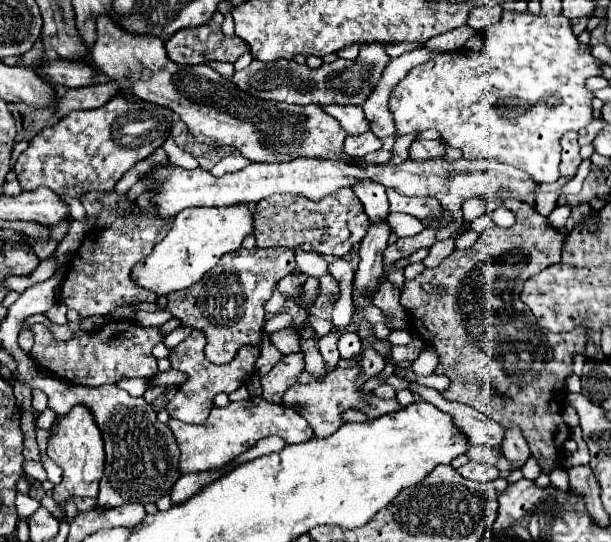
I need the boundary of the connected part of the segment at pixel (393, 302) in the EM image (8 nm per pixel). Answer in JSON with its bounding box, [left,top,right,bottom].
[373,281,407,329]

